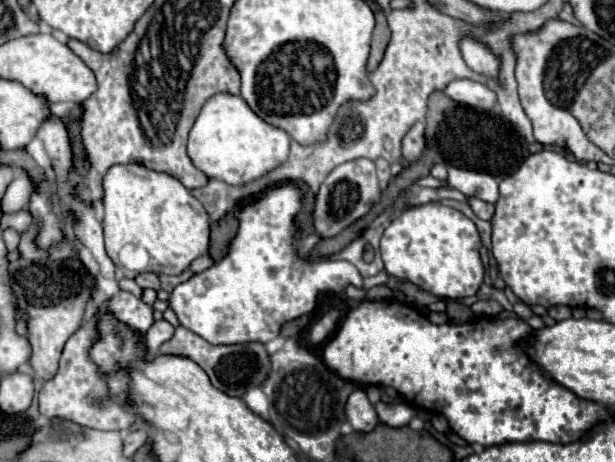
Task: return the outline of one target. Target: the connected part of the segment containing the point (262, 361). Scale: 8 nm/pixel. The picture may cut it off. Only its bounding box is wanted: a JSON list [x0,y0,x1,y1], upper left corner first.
[160,326,272,398]

